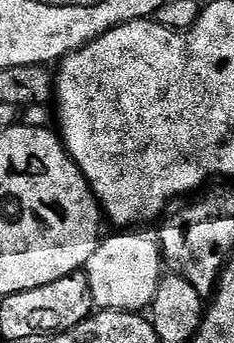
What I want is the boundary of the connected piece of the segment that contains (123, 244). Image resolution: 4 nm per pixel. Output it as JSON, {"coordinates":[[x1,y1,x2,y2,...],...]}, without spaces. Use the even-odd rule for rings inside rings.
{"coordinates":[[113,232,97,243,84,274,91,284,91,296,97,310,132,310,145,312,152,307,153,297,163,277,161,244,156,237,141,232]]}

